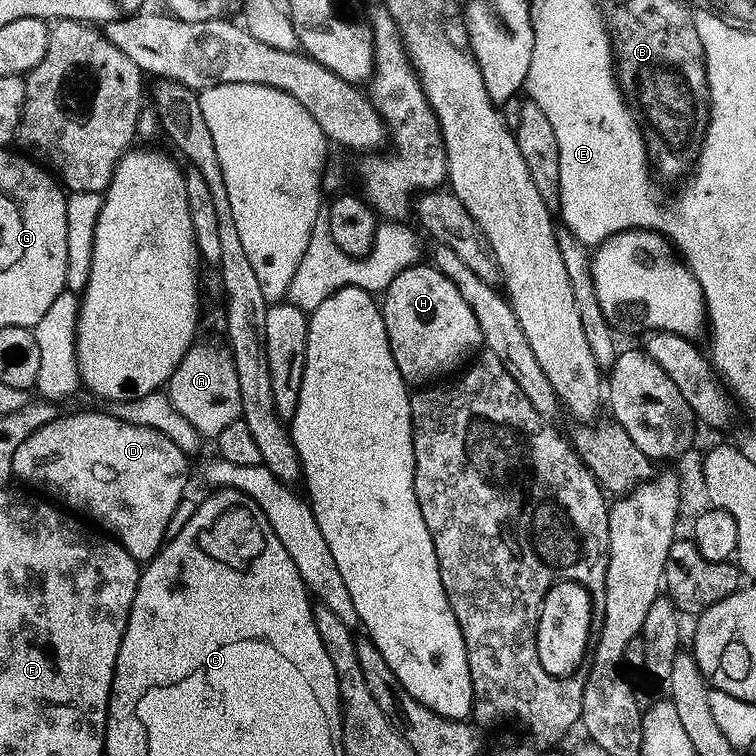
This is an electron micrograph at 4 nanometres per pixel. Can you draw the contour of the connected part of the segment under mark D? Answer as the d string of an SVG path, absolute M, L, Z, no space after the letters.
M76 412L73 416L57 414L52 421L29 434L13 454L12 476L45 488L49 492L47 495L57 496L52 498L65 509L76 507L89 512L98 523L109 528L107 531L136 561L147 562L156 557L162 544L156 540L140 540L136 528L167 529L168 511L176 507L177 501L186 492L184 483L188 480L188 460L189 457L174 446L170 438L153 428L130 424L127 420L117 419L114 414L106 416L100 412Z

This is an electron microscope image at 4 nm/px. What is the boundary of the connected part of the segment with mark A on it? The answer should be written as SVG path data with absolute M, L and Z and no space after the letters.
M199 346L189 348L188 353L184 355L183 360L180 361L176 371L172 373L172 377L167 382L166 397L176 408L178 414L190 426L196 428L204 438L208 436L216 438L220 431L237 423L242 416L242 394L238 390L238 374L231 355L227 351L215 352L212 348L199 348Z

